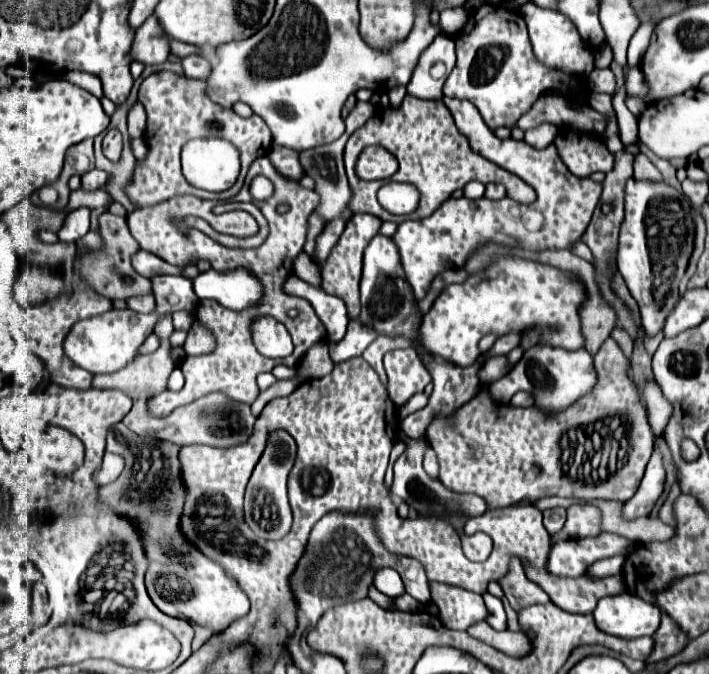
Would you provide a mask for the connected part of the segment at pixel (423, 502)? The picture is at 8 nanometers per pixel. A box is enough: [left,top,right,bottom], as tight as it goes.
[390,434,488,536]

